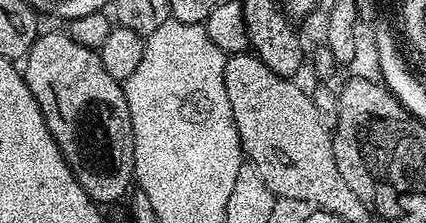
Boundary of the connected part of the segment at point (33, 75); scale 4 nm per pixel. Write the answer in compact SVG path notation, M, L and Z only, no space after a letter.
M66 32L40 33L27 57L22 59L21 73L25 84L29 84L29 92L33 92L33 100L37 100L37 108L41 108L41 116L45 116L45 124L53 140L57 140L57 148L61 148L77 184L81 184L81 188L85 188L85 192L97 204L115 202L123 193L124 197L135 176L135 145L123 83L113 80L113 76L105 72L105 64L101 64L96 51L85 48L85 44L77 44L77 40L73 40Z

